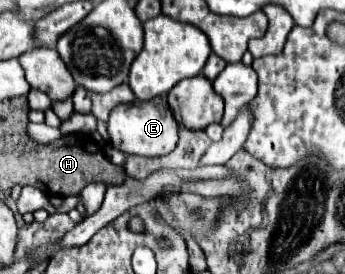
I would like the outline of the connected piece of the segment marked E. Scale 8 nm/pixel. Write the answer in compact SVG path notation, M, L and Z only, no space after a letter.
M156 96L148 102L134 100L132 104L116 106L116 110L112 110L110 120L108 120L108 134L110 134L112 146L118 148L120 152L154 158L154 156L164 156L174 150L178 142L178 122L172 116L172 110L166 98Z

